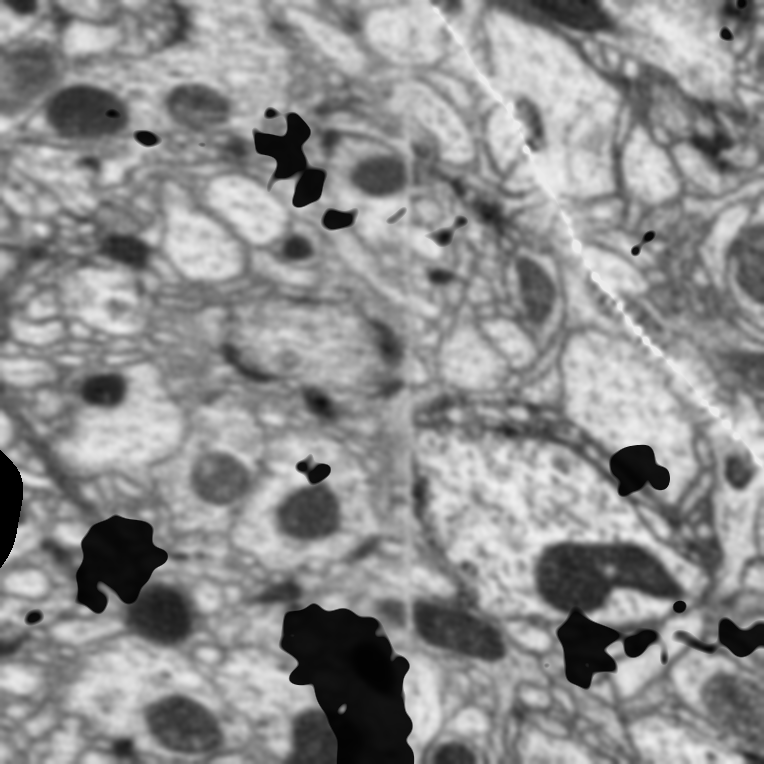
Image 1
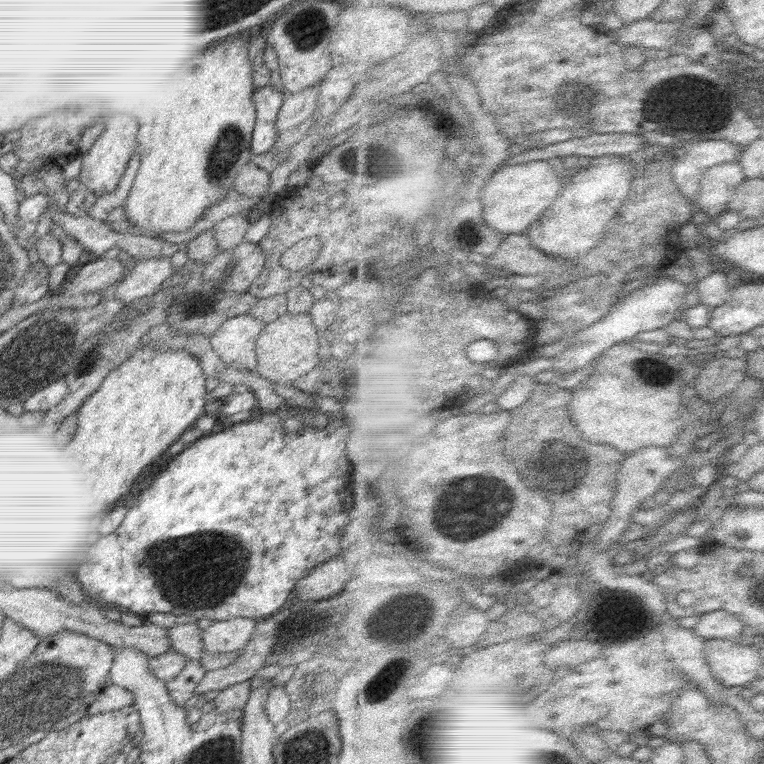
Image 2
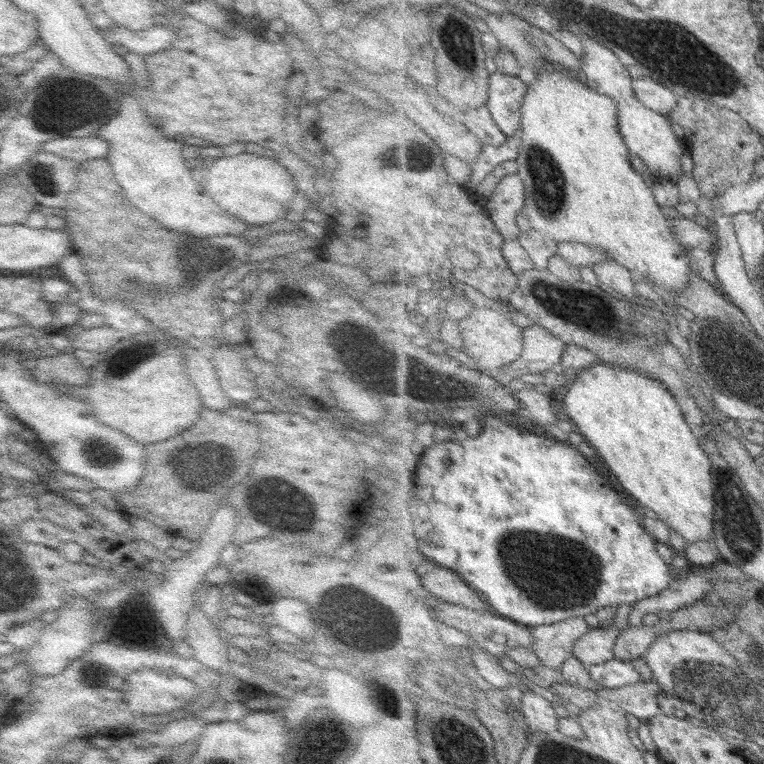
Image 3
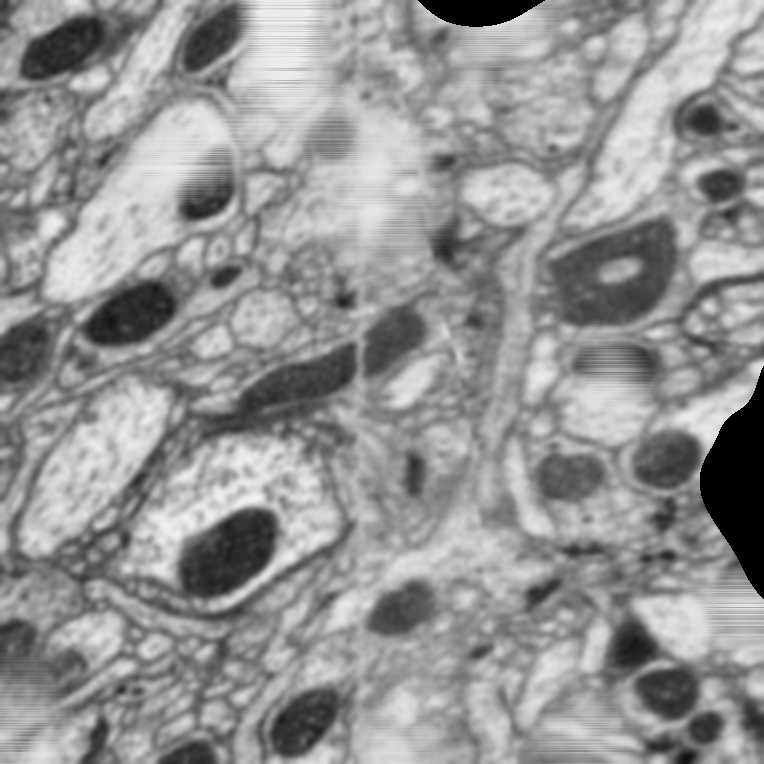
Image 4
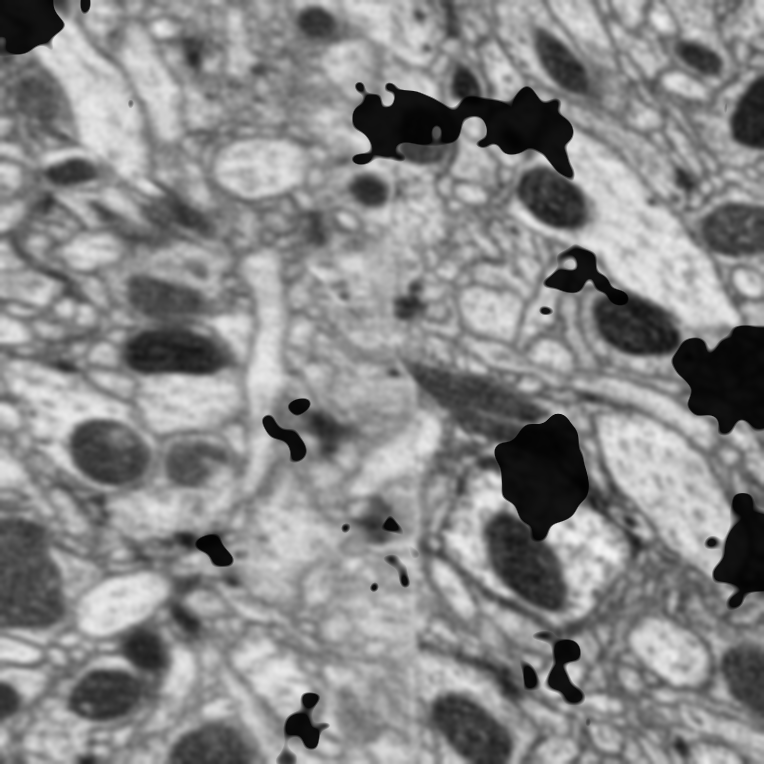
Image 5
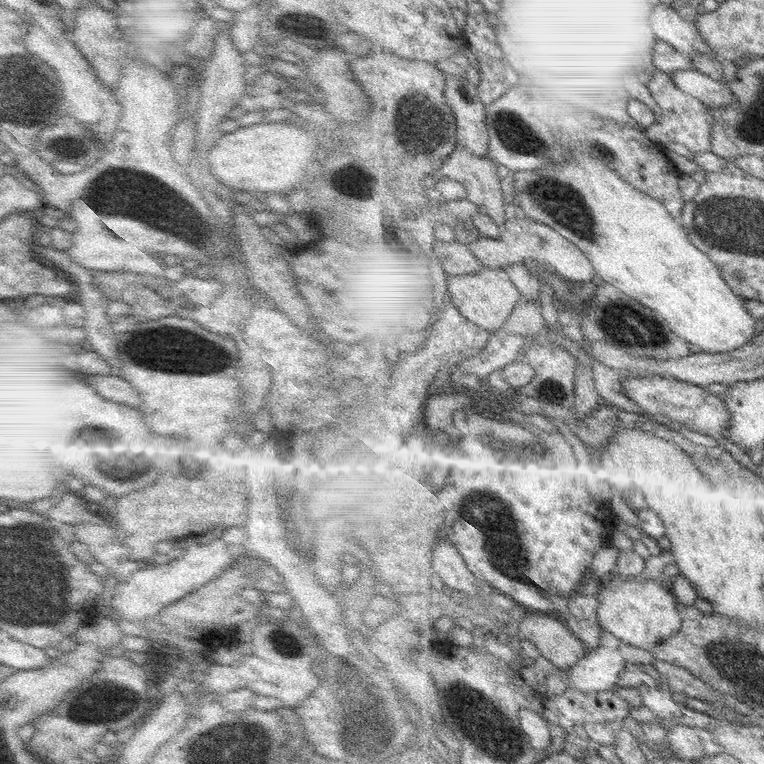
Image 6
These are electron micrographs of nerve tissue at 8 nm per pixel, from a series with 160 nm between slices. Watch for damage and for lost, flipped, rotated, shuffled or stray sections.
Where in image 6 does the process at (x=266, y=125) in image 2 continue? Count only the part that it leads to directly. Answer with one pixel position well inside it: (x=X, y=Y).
(x=496, y=75)

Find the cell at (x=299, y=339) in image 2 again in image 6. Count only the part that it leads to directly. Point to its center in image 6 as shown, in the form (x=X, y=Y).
(x=488, y=298)

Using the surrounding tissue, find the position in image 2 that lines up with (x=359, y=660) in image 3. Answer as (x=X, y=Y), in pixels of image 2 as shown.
(x=404, y=660)

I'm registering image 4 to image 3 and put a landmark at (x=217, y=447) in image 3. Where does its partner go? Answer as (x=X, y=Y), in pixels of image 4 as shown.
(x=548, y=460)

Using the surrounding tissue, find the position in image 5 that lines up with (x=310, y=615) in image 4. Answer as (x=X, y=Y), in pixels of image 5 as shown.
(x=463, y=636)

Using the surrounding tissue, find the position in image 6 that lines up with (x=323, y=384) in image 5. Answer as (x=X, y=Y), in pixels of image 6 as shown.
(x=287, y=363)

